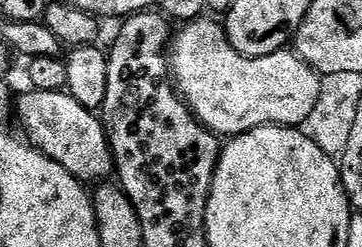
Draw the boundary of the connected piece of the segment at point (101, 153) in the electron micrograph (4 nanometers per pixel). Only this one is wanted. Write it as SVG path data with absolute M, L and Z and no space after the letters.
M27 91L23 98L17 101L17 121L23 124L22 132L26 140L35 148L41 150L45 156L61 163L69 175L84 183L103 183L108 180L107 176L115 173L115 156L111 153L111 141L107 137L107 126L92 110L81 107L77 99L73 99L70 93L64 91Z

